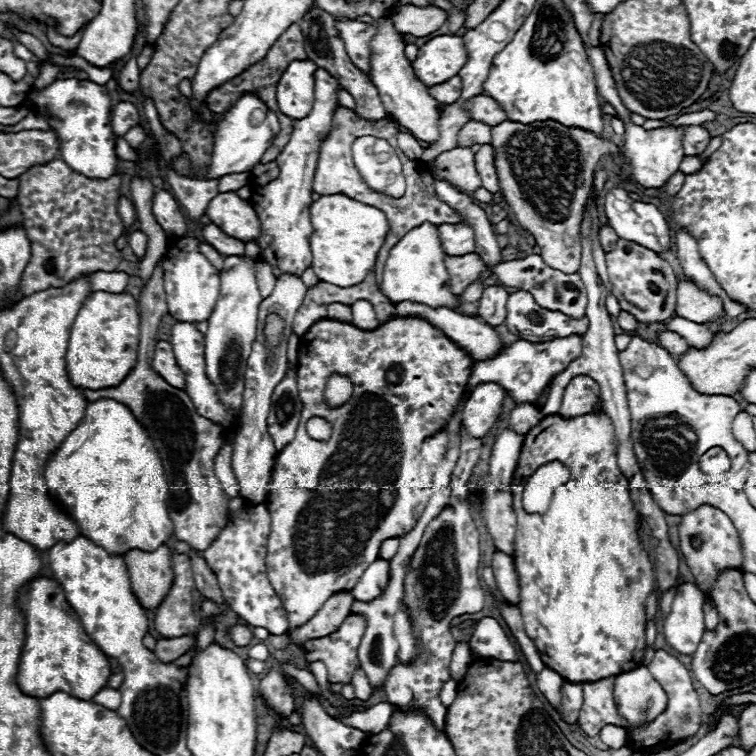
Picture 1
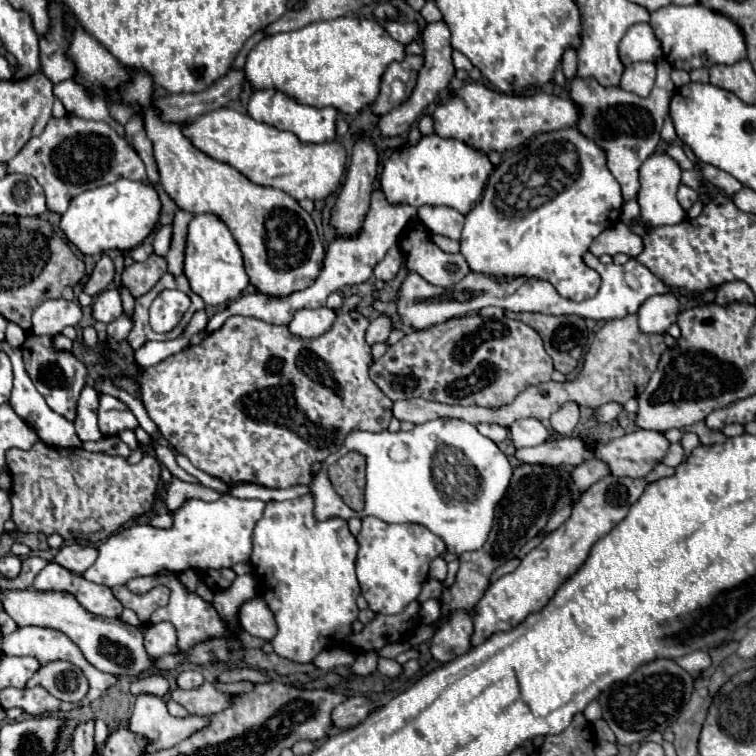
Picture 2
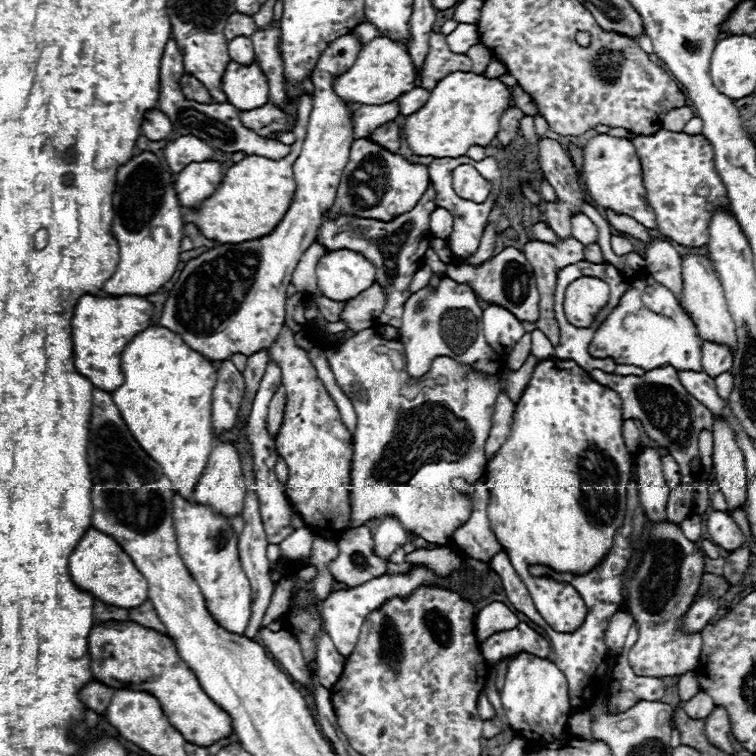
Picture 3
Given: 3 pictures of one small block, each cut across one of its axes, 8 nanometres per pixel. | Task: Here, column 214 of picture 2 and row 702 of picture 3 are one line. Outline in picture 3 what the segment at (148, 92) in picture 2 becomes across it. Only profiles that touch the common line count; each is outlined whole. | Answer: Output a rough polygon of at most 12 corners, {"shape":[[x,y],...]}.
{"shape":[[90,630],[92,676],[158,698],[192,744],[232,734],[168,634]]}

